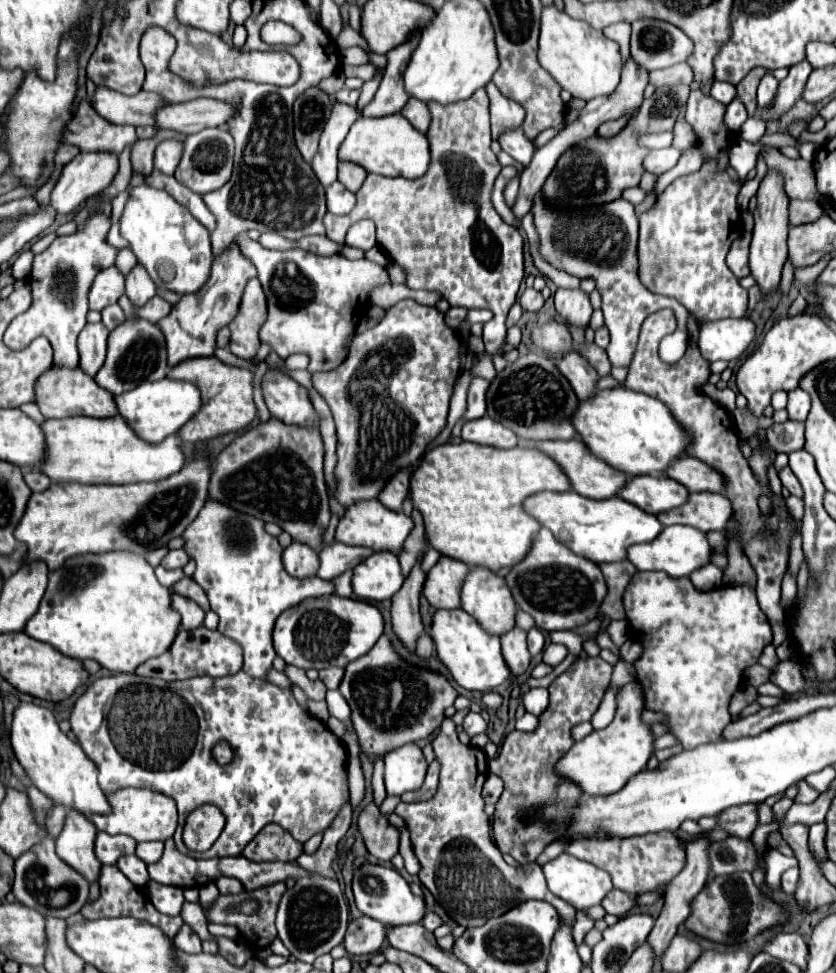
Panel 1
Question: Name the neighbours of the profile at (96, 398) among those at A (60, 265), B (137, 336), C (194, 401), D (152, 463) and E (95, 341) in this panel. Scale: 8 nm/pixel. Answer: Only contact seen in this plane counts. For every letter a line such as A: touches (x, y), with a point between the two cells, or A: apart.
A: touches (65, 367)
B: touches (103, 387)
C: touches (116, 405)
D: touches (83, 415)
E: touches (84, 372)

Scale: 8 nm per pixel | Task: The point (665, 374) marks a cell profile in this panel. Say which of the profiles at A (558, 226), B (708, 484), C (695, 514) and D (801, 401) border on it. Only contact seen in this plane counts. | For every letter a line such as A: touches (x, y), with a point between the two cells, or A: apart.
A: touches (642, 324)
B: touches (712, 467)
C: touches (730, 503)
D: apart

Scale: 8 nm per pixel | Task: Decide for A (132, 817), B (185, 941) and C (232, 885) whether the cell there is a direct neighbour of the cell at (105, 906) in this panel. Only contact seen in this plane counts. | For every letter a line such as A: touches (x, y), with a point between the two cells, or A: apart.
A: apart
B: touches (178, 931)
C: apart

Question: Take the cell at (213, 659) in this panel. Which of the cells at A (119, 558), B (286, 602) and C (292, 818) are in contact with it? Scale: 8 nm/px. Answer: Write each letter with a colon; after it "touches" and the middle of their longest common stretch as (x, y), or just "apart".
A: touches (160, 654)
B: touches (237, 642)
C: touches (186, 678)

